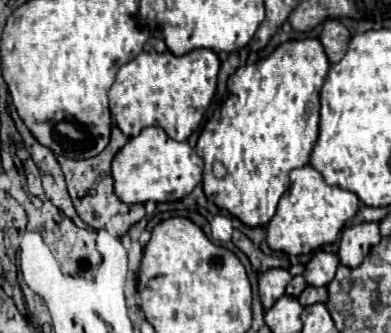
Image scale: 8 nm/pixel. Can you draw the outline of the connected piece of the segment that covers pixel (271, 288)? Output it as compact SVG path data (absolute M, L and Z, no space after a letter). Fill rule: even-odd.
M282 268L266 270L266 272L260 276L258 292L260 292L262 306L264 306L266 310L284 294L284 288L288 286L290 280L292 280L292 276L288 274L288 270L282 270Z

